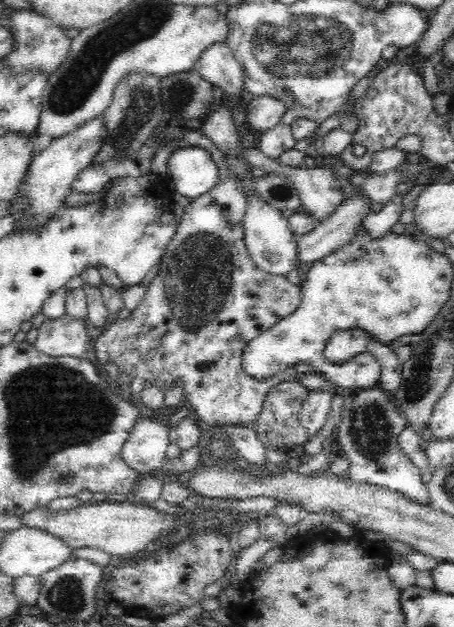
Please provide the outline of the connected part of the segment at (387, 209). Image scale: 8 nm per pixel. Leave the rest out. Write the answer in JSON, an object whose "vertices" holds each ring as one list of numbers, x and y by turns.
{"vertices":[[394,194,382,209,378,212,371,212,363,217,362,225,373,238,383,237,389,232,393,225,399,222,403,212,403,197,405,194]]}

